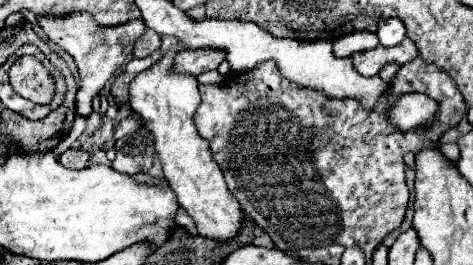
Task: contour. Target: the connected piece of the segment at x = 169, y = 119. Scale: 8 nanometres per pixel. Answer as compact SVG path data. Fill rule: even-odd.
M176 43L160 61L142 71L130 83L130 107L144 119L156 141L156 151L168 185L176 191L180 207L194 219L198 235L228 243L242 227L244 213L236 199L228 195L228 187L218 163L212 159L208 141L202 139L194 125L194 113L200 105L198 81L194 75L174 71L174 55L184 51L184 43Z

